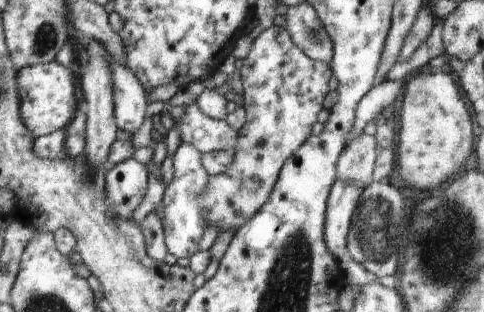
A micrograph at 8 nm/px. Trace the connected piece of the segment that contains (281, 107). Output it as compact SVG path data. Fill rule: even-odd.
M271 25L255 38L249 53L242 60L239 74L243 85L241 98L246 123L237 131L230 165L221 174L210 178L208 188L204 188L200 198L206 228L215 227L219 231L236 232L268 201L284 162L309 138L311 128L317 122L317 114L323 108L323 99L330 90L329 81L333 78L330 63L308 58L291 41L291 35L276 25Z

